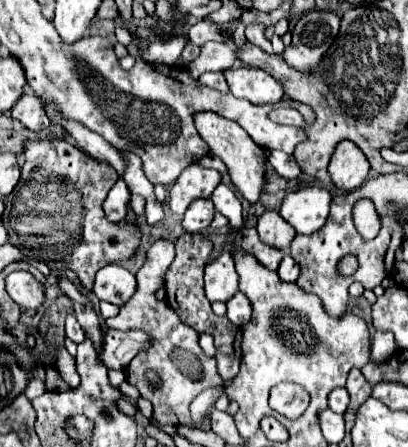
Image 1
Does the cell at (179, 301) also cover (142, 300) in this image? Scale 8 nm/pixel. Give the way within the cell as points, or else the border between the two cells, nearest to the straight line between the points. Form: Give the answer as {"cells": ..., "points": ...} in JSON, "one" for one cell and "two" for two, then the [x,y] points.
{"cells":"two","points":[[165,301],[178,314],[180,320],[186,326],[200,332]]}

